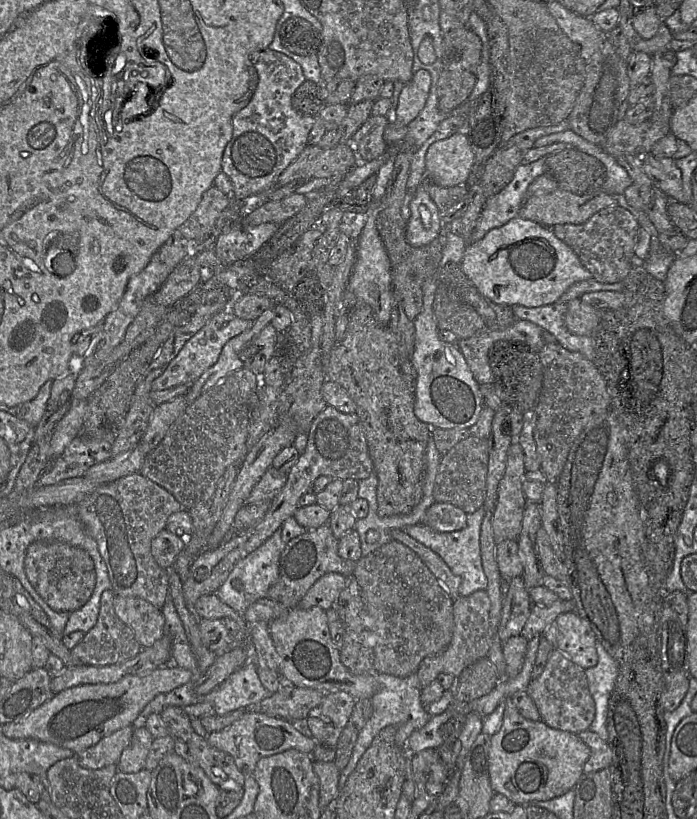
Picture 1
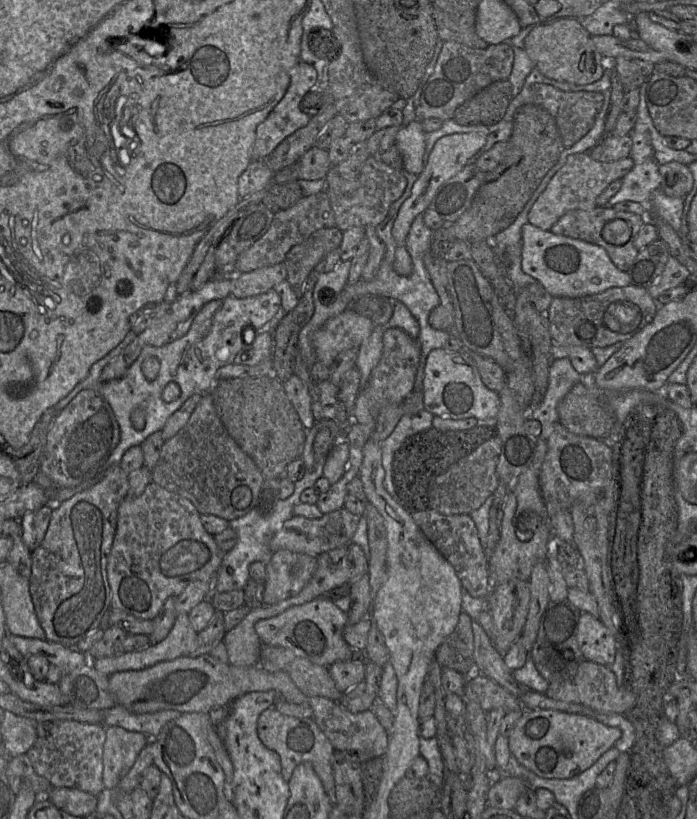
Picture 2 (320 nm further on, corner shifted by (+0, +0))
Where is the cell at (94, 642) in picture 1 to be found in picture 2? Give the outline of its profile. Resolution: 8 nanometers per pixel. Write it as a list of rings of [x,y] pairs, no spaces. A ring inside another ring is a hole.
[[[109,626],[101,640],[87,652],[90,660],[106,657],[119,657],[142,650],[151,644],[150,637],[143,634],[130,634],[117,626]]]

